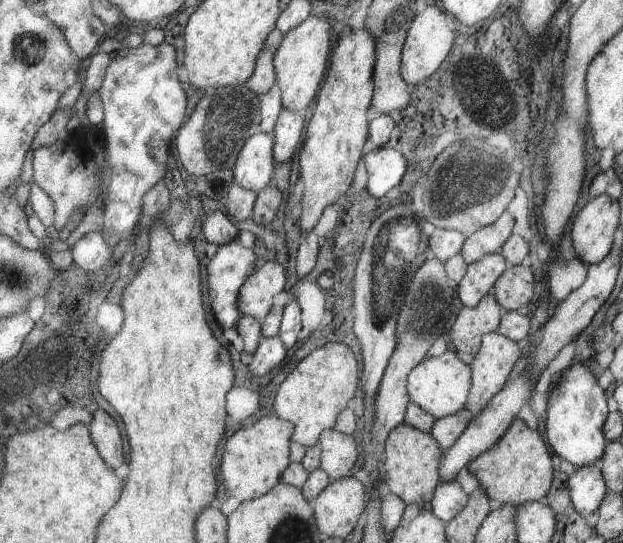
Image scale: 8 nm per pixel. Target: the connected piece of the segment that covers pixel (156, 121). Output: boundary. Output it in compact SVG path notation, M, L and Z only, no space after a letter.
M163 43L159 47L155 45L139 45L137 49L127 49L119 51L115 55L115 61L107 69L107 77L101 87L101 95L107 107L105 115L105 137L107 137L107 167L109 167L109 191L107 197L103 199L103 209L105 209L105 229L103 235L111 247L115 247L119 241L133 237L137 231L137 223L141 219L143 205L147 193L157 187L165 173L167 173L167 159L169 159L169 149L173 149L175 139L179 137L179 131L183 125L189 121L187 119L187 105L189 97L179 81L179 61L177 61L177 51L171 43Z

